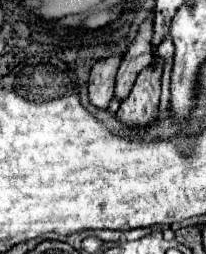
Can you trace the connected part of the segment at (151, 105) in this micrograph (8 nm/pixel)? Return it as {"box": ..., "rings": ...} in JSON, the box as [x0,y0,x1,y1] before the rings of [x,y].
{"box":[119,58,163,126],"rings":[[[157,58],[149,68],[141,70],[131,94],[119,106],[119,120],[129,126],[145,126],[157,118],[157,106],[161,96],[161,72],[163,58]]]}

